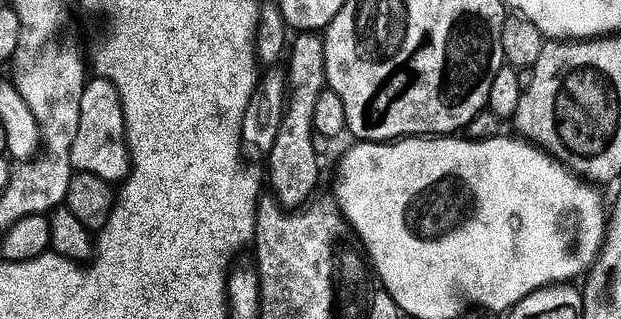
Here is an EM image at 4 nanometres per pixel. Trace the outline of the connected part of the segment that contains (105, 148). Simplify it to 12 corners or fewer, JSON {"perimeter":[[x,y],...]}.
{"perimeter":[[109,81],[81,97],[71,166],[112,185],[131,174],[125,113]]}

